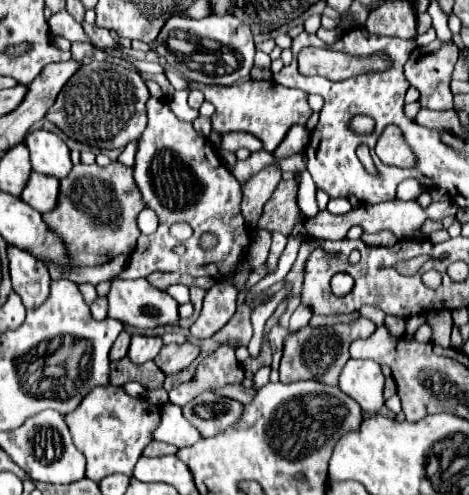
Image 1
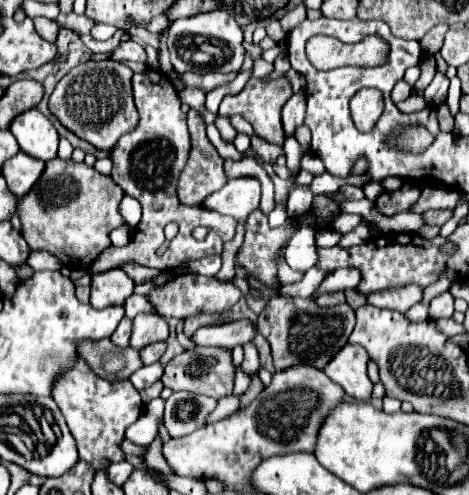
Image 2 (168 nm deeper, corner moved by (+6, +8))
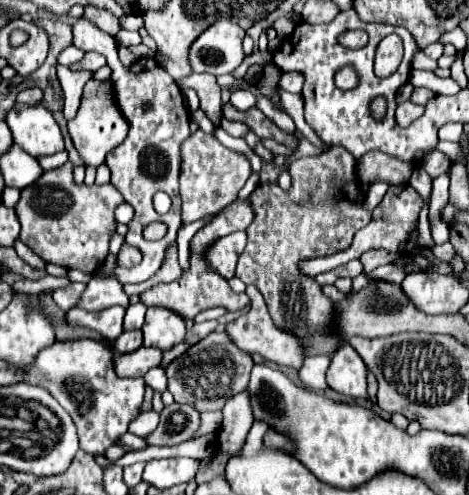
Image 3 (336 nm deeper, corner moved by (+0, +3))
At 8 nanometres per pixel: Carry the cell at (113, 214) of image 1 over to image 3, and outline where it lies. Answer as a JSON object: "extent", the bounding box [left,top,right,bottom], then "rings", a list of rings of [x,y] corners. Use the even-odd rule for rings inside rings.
{"extent":[15,163,123,275],"rings":[[[65,163],[53,171],[45,171],[33,185],[29,185],[27,189],[21,191],[21,199],[15,205],[15,213],[21,223],[19,239],[33,253],[37,253],[45,263],[55,263],[65,269],[79,269],[79,271],[91,275],[103,265],[103,261],[109,253],[109,237],[115,231],[113,211],[121,203],[123,203],[123,197],[111,183],[91,185],[91,187],[87,187],[85,183],[77,185],[73,181],[73,165]]]}

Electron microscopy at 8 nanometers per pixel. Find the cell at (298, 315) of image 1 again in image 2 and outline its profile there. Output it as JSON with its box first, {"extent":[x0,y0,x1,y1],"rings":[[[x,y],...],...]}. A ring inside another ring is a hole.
{"extent":[311,268,357,300],"rings":[[[337,268],[333,274],[329,274],[321,286],[315,290],[315,294],[311,296],[313,300],[317,300],[323,292],[329,294],[329,292],[339,292],[339,290],[347,290],[347,288],[355,288],[357,286],[357,270],[355,268]]]}

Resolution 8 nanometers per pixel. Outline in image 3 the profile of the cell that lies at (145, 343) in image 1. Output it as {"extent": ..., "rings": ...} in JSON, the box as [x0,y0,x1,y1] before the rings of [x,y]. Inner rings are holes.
{"extent":[143,307,185,351],"rings":[[[149,307],[147,319],[143,325],[143,345],[145,347],[157,347],[161,351],[175,347],[185,339],[185,319],[177,313],[171,313],[171,309],[165,307]]]}

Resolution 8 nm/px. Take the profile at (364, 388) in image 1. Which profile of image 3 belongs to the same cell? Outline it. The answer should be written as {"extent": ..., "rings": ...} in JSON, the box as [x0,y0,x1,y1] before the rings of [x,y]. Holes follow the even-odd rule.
{"extent":[327,343,367,397],"rings":[[[349,343],[341,345],[331,357],[331,365],[327,369],[327,385],[347,397],[367,397],[367,367],[357,357],[355,349]]]}

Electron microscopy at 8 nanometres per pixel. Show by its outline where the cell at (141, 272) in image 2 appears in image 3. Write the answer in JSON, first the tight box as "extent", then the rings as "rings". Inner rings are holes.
{"extent":[117,243,142,267],"rings":[[[123,243],[119,255],[117,255],[117,263],[123,265],[123,267],[133,267],[135,264],[140,263],[142,260],[142,254],[139,249],[129,245],[129,243]]]}

